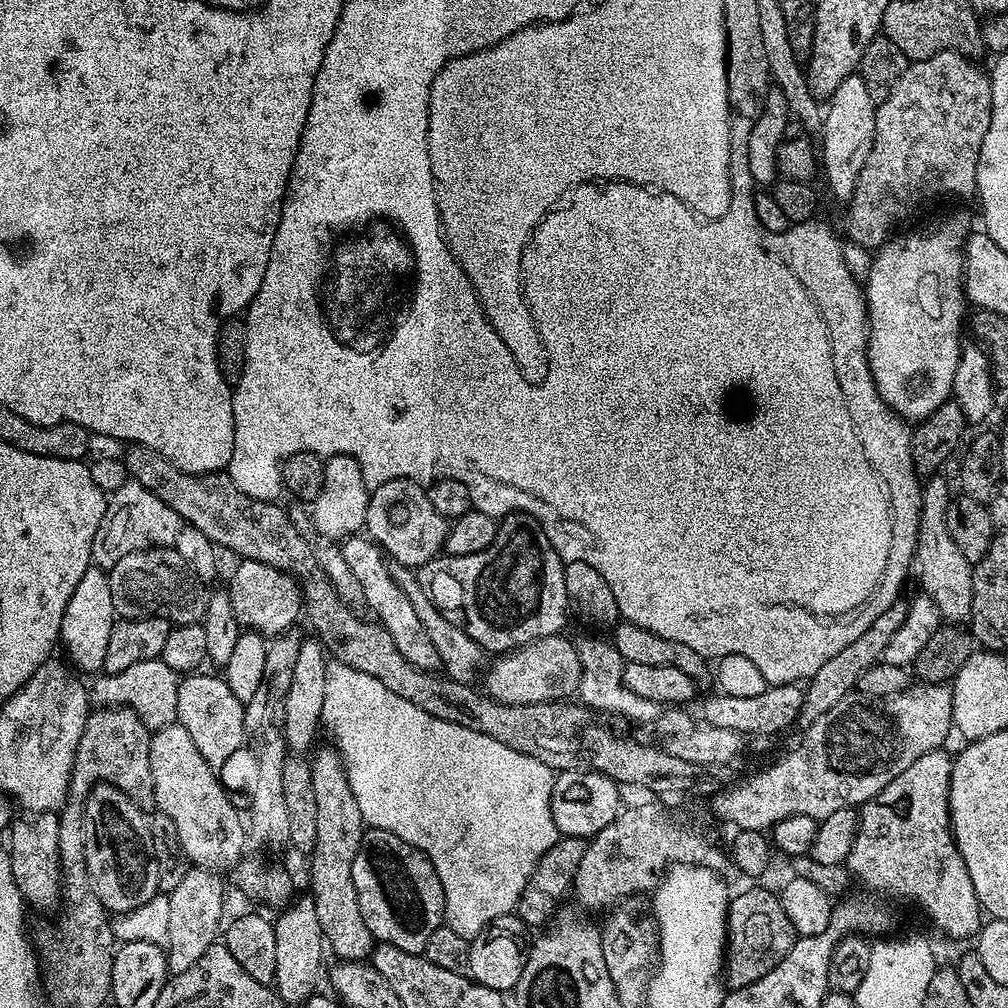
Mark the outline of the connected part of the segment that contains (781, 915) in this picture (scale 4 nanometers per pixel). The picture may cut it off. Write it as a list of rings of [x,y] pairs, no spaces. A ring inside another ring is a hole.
[[[748,888],[731,897],[728,902],[728,942],[724,962],[723,979],[729,989],[750,986],[750,982],[758,982],[765,974],[770,974],[786,954],[790,954],[790,946],[798,939],[794,926],[790,926],[790,918],[786,918],[786,910],[782,910],[782,902],[775,891],[768,888]]]

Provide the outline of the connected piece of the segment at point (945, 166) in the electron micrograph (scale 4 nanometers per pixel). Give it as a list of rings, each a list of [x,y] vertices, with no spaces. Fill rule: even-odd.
[[[939,52],[925,60],[913,60],[908,69],[902,74],[902,78],[894,86],[894,90],[885,100],[879,101],[876,110],[876,133],[870,154],[866,158],[866,166],[862,166],[862,174],[858,174],[858,182],[854,186],[854,194],[847,201],[848,213],[844,216],[844,232],[847,239],[853,244],[861,244],[864,248],[875,250],[889,239],[892,227],[899,220],[904,220],[908,212],[912,212],[924,199],[932,200],[935,196],[972,196],[976,190],[976,171],[978,170],[978,158],[982,150],[982,142],[986,138],[986,130],[990,130],[990,118],[992,117],[992,82],[987,71],[979,68],[975,59],[964,56],[960,52]]]

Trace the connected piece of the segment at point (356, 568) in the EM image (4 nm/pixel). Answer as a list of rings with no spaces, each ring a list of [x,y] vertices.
[[[357,534],[345,539],[339,547],[342,550],[342,558],[346,558],[358,586],[362,586],[362,598],[366,608],[376,615],[373,617],[383,626],[386,634],[394,638],[398,654],[402,654],[402,658],[406,658],[410,666],[418,666],[418,670],[437,671],[440,668],[438,650],[434,647],[434,642],[430,642],[430,634],[426,634],[426,626],[422,626],[410,598],[406,598],[398,582],[394,582],[389,561],[380,546],[367,535]]]

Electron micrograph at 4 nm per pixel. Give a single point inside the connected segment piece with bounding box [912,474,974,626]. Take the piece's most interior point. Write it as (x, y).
(946, 575)

